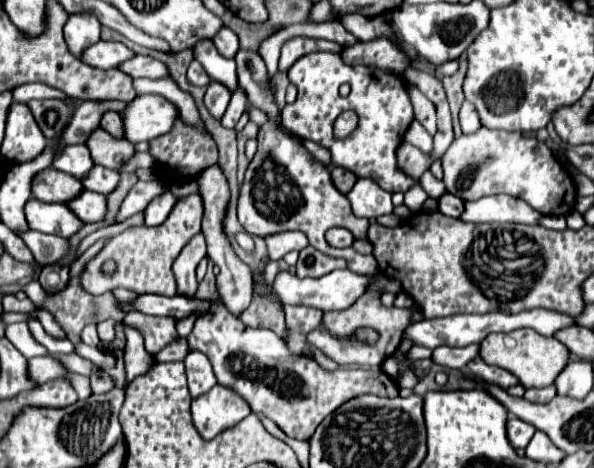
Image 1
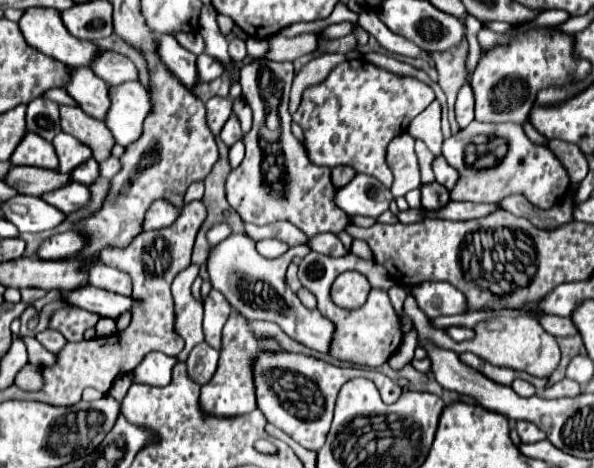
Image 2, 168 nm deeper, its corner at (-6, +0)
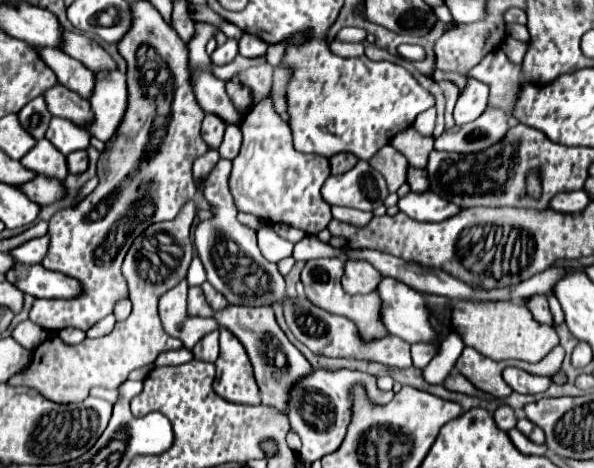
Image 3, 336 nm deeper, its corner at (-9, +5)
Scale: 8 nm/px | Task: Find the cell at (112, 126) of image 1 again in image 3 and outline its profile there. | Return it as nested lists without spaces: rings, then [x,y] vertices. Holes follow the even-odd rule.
[[[38,47],[36,51],[40,59],[54,71],[58,83],[64,83],[64,87],[88,99],[88,91],[92,91],[92,71],[88,71],[88,67],[84,67],[78,59],[72,59],[70,55],[62,53],[60,49]]]

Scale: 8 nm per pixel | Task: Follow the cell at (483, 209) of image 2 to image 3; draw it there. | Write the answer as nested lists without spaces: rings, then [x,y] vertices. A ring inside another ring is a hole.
[[[432,191],[424,193],[408,193],[398,201],[398,209],[412,217],[414,221],[444,221],[452,215],[456,215],[460,209],[452,203],[444,203],[438,195]]]

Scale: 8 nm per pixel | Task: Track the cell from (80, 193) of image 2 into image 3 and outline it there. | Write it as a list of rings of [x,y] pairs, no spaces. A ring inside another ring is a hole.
[[[38,175],[38,177],[30,179],[28,183],[20,185],[18,189],[38,205],[48,205],[48,203],[52,203],[52,201],[56,201],[64,195],[64,185],[56,179],[44,177],[44,175]]]

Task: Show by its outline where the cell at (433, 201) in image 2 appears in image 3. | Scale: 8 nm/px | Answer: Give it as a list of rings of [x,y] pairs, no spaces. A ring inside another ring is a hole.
[[[408,167],[408,169],[406,169],[406,183],[410,185],[410,189],[412,189],[414,193],[428,191],[428,179],[426,179],[426,171],[424,171],[424,169]]]

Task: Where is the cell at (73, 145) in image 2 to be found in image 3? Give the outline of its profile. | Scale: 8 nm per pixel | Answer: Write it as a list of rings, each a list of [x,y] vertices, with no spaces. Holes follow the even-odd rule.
[[[52,117],[50,127],[46,131],[46,139],[62,153],[70,155],[72,151],[86,149],[90,145],[90,135],[86,129],[78,127],[76,123],[62,119],[62,117]]]

